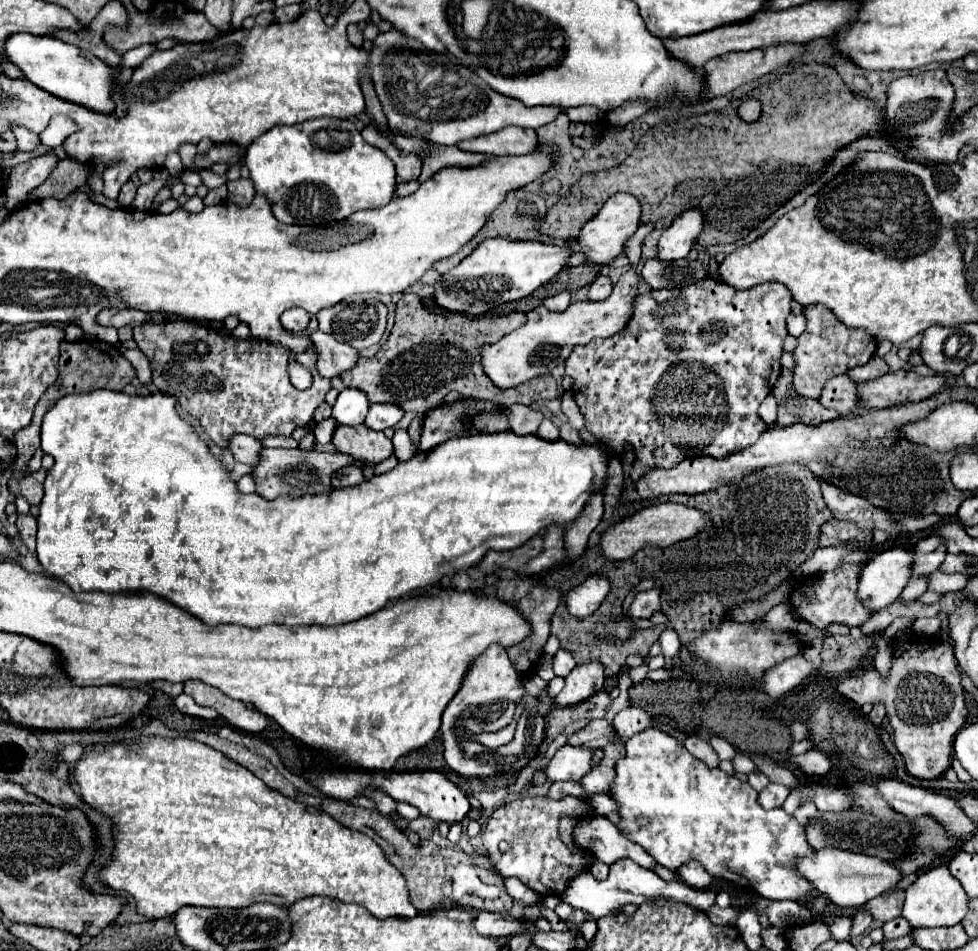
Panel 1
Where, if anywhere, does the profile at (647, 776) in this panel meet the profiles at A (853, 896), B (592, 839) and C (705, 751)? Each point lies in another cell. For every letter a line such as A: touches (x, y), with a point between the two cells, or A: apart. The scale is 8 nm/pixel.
A: touches (806, 877)
B: touches (637, 843)
C: touches (697, 758)

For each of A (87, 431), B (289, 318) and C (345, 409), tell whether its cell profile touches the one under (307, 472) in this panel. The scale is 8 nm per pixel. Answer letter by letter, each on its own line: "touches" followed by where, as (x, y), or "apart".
A: touches (291, 497)
B: apart
C: apart

